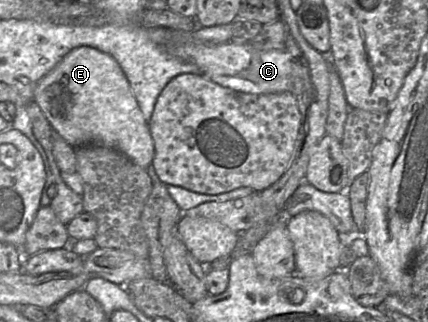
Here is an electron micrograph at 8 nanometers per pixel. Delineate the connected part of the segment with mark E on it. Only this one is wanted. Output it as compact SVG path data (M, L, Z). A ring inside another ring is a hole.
M88 46L69 51L36 84L33 101L50 126L74 148L103 145L118 150L141 168L152 164L154 145L129 83L117 62Z

